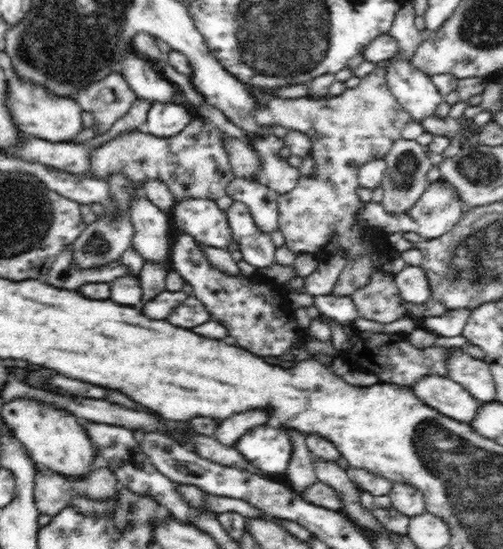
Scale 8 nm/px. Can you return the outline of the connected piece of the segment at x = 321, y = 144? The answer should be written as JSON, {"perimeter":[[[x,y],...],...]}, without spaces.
{"perimeter":[[[386,66],[375,67],[375,71],[360,78],[357,87],[347,88],[338,96],[329,95],[318,100],[309,96],[273,98],[268,102],[267,109],[274,119],[273,123],[300,131],[311,138],[311,158],[315,166],[313,177],[301,177],[289,193],[277,195],[278,229],[284,235],[284,245],[296,254],[347,252],[349,259],[369,254],[373,264],[371,279],[365,287],[350,295],[359,317],[377,323],[393,323],[401,319],[407,311],[394,276],[378,269],[380,259],[396,251],[387,243],[387,235],[360,227],[356,222],[364,204],[355,192],[360,186],[359,168],[371,160],[387,156],[394,143],[402,137],[405,124],[412,120],[390,92]]]}

